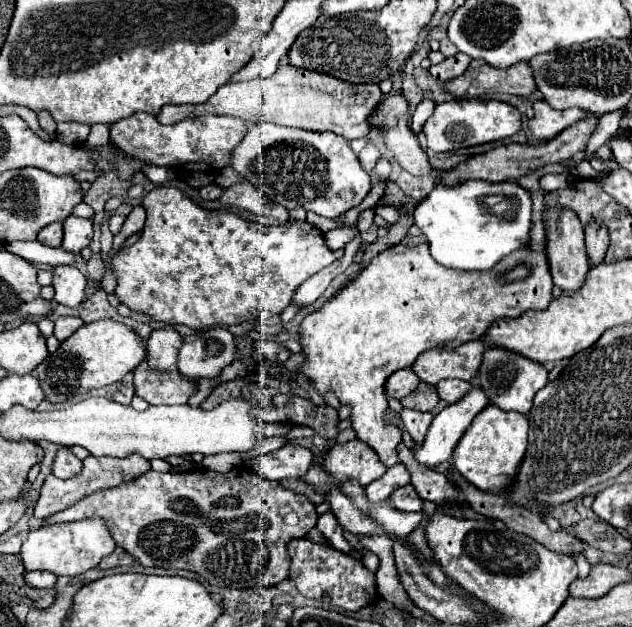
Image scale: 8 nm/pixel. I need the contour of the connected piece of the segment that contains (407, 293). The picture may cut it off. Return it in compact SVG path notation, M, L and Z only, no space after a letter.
M404 237L394 247L388 247L380 255L376 255L370 265L342 291L338 291L322 309L314 311L302 321L302 353L306 355L306 363L302 365L302 373L308 375L320 395L326 391L334 391L340 403L352 405L352 427L358 433L358 439L368 443L380 457L386 467L400 463L396 445L402 441L402 433L396 425L384 423L384 411L388 407L386 401L386 379L404 367L410 367L416 357L432 347L454 349L466 341L482 339L488 327L500 317L518 317L526 311L546 309L552 301L552 275L548 265L548 253L534 251L530 245L514 251L502 259L498 267L490 273L474 273L474 271L450 271L430 257L426 241L418 237Z

